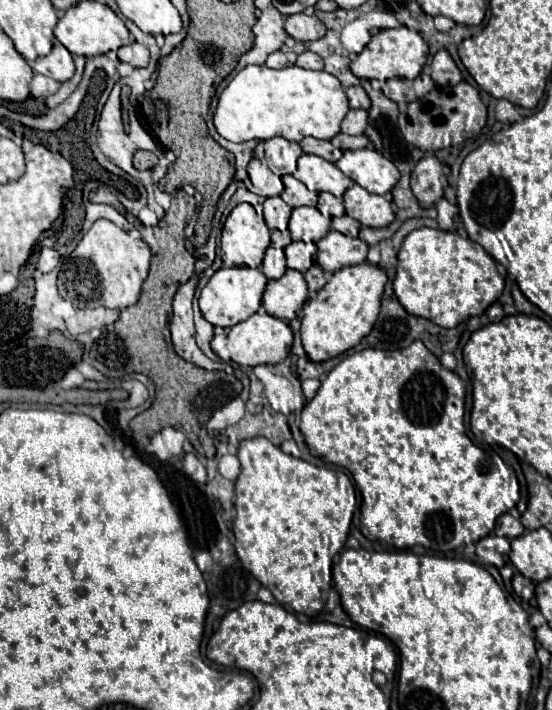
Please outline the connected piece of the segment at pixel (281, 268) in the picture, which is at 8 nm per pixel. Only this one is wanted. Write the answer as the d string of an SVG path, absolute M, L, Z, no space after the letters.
M269 246L267 252L265 252L261 270L263 270L263 274L265 274L269 280L271 280L271 278L281 278L281 276L285 274L285 270L287 270L283 250L281 250L281 248L275 248L275 246Z

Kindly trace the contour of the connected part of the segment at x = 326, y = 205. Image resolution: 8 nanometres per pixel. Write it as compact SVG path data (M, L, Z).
M326 192L319 194L317 206L309 208L317 208L321 216L327 218L329 222L332 222L334 217L342 216L345 213L343 199Z

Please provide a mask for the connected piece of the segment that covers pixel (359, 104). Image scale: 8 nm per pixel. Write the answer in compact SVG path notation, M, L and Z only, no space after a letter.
M361 86L347 88L345 94L347 94L347 98L349 98L349 106L351 106L351 108L363 108L363 110L367 110L367 108L371 106L371 100L369 100L367 92L365 92Z

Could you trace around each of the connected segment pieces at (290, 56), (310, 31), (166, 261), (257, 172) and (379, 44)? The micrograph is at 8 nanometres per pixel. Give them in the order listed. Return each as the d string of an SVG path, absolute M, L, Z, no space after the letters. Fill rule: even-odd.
M277 50L273 52L269 58L267 58L267 66L269 68L287 68L287 66L293 66L297 60L297 54L295 52L289 52L289 50Z
M301 12L301 14L287 16L285 32L299 42L311 42L311 40L323 38L327 30L325 30L325 24L317 16L307 16L305 12Z
M179 194L175 196L173 208L169 208L165 212L165 218L155 226L153 238L145 240L151 246L153 260L149 276L145 280L145 288L141 292L141 300L135 306L121 310L121 316L115 324L103 328L101 338L91 348L91 360L93 366L107 378L123 378L125 374L133 372L149 376L157 388L157 400L153 402L151 408L157 412L159 424L161 426L171 424L175 428L183 428L189 432L191 428L203 426L215 410L237 398L241 394L241 382L225 372L209 372L191 362L185 362L173 350L169 334L173 294L179 288L179 282L187 282L193 276L195 264L195 258L183 246L185 226L187 226L187 202L183 200L183 194Z
M253 158L248 164L247 172L259 196L279 196L283 192L281 177L275 176L265 162Z
M405 26L391 28L391 30L379 30L379 34L373 34L371 42L351 62L351 72L357 78L367 78L367 80L371 80L371 78L377 78L377 80L389 80L389 78L415 80L427 62L427 52L429 52L427 42L415 30L409 30Z

